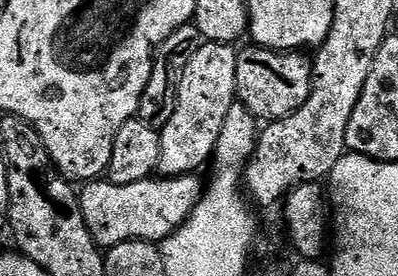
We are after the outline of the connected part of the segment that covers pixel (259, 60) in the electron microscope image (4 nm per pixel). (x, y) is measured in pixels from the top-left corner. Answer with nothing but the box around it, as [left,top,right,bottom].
[236,44,312,120]

